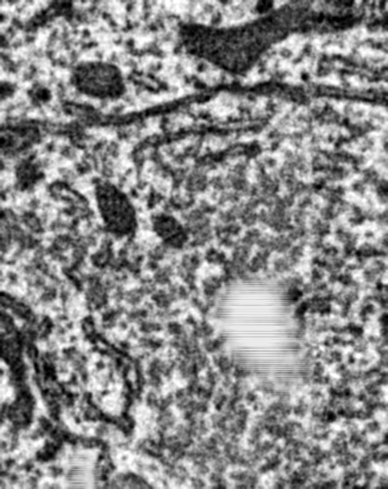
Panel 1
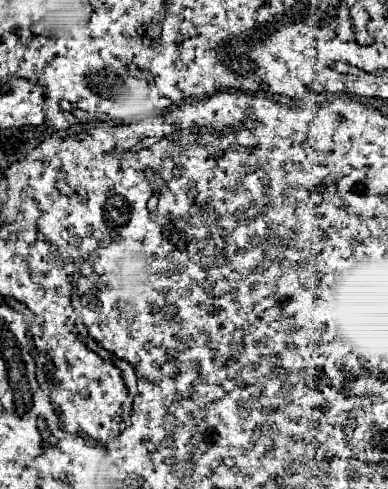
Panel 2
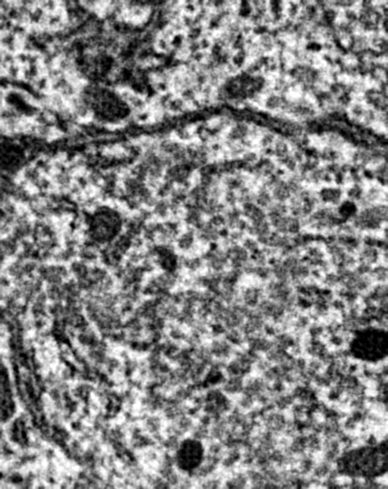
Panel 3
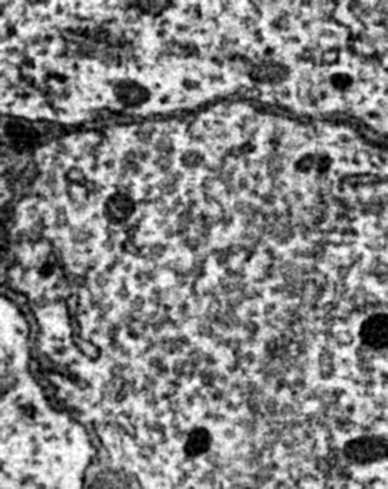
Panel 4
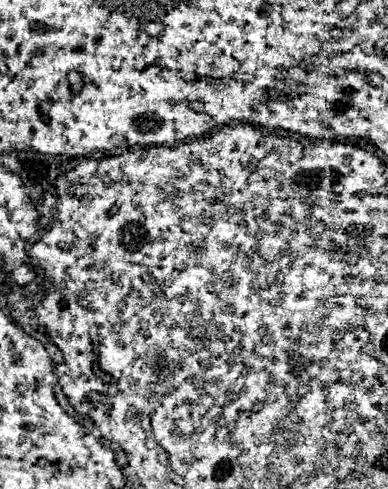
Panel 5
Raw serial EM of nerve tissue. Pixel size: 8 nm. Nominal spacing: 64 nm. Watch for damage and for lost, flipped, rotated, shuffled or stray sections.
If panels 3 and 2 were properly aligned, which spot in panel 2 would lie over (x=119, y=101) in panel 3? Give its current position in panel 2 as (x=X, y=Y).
(x=128, y=87)

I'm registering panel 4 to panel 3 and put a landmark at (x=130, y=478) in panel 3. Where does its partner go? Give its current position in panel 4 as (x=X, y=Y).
(x=140, y=461)

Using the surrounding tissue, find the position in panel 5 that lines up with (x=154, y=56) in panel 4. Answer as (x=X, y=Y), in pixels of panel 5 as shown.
(x=159, y=82)

